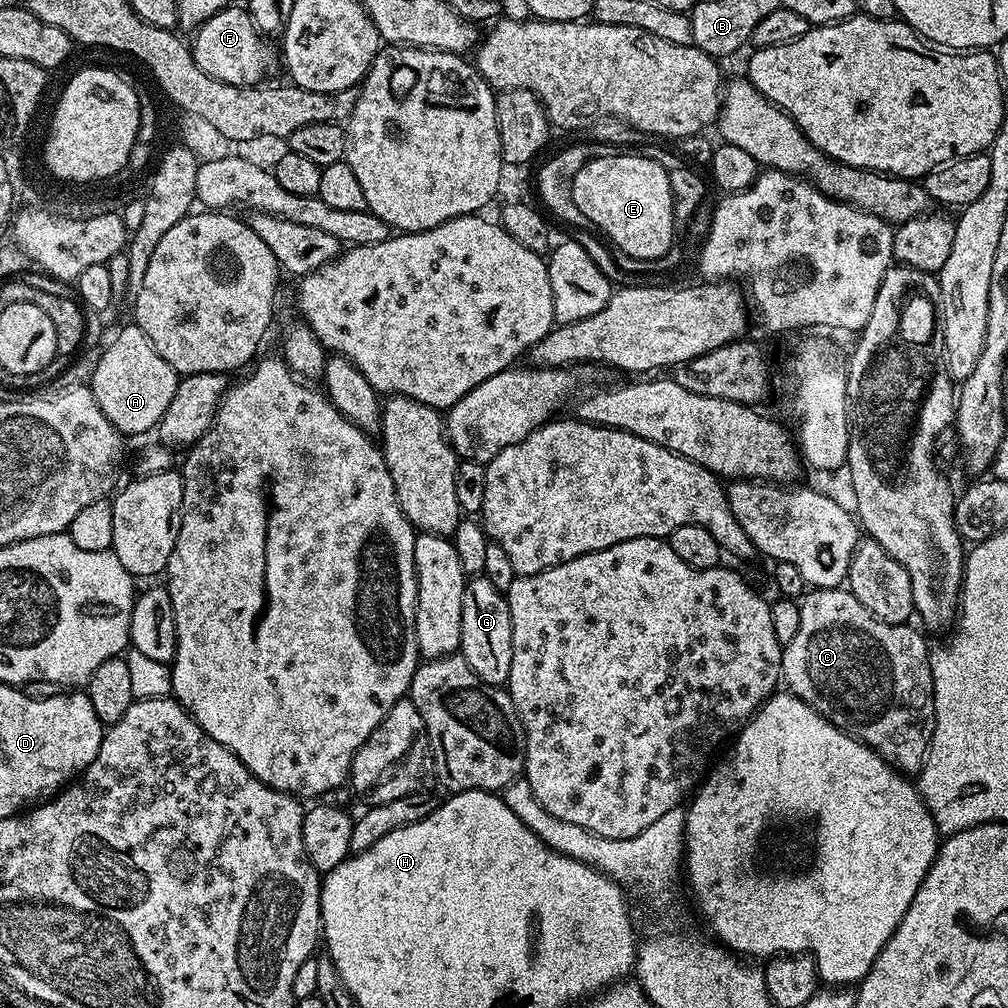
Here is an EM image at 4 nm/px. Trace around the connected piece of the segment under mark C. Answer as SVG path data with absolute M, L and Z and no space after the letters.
M844 586L837 588L813 587L799 601L799 605L800 621L798 622L798 634L794 634L794 638L789 644L783 645L784 653L780 659L780 671L787 691L792 692L798 698L802 698L802 702L810 705L818 715L827 718L834 727L842 729L843 732L850 733L855 740L861 740L867 748L873 748L896 771L905 774L919 773L920 769L924 766L924 759L928 756L928 747L932 741L934 726L936 725L934 686L932 685L932 671L930 670L930 662L928 661L930 644L924 641L923 634L925 635L925 633L919 627L916 627L917 629L912 628L913 625L911 623L887 624L878 618L874 618L874 614L870 614L870 610L866 610L866 606L862 606L862 602L858 602L858 598L854 598L854 594Z

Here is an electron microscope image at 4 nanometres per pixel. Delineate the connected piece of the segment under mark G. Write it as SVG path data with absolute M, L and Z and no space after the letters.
M482 574L473 575L464 586L464 593L462 594L462 630L460 631L458 652L459 655L464 657L464 660L470 666L470 670L474 670L474 674L478 674L478 678L482 678L484 684L507 685L510 662L512 661L510 606L508 605L507 595L500 592L498 586L494 586L494 582L490 582L490 578L486 578Z

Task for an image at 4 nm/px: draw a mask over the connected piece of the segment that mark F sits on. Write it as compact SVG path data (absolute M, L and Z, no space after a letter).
M229 6L214 14L211 18L195 29L196 37L190 40L194 62L210 78L218 78L227 84L256 86L264 76L264 67L268 64L268 48L265 37L257 32L252 17L243 7Z

